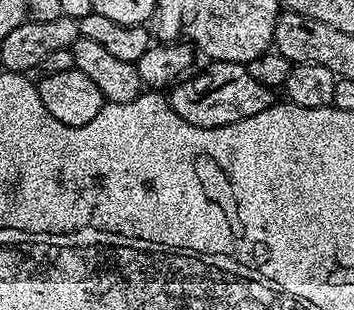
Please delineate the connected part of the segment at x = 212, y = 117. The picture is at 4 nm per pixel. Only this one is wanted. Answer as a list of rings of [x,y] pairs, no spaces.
[[[214,60],[207,66],[203,73],[193,79],[185,77],[178,80],[167,95],[172,110],[188,124],[197,128],[221,128],[263,113],[277,101],[276,92],[253,80],[246,64]]]

